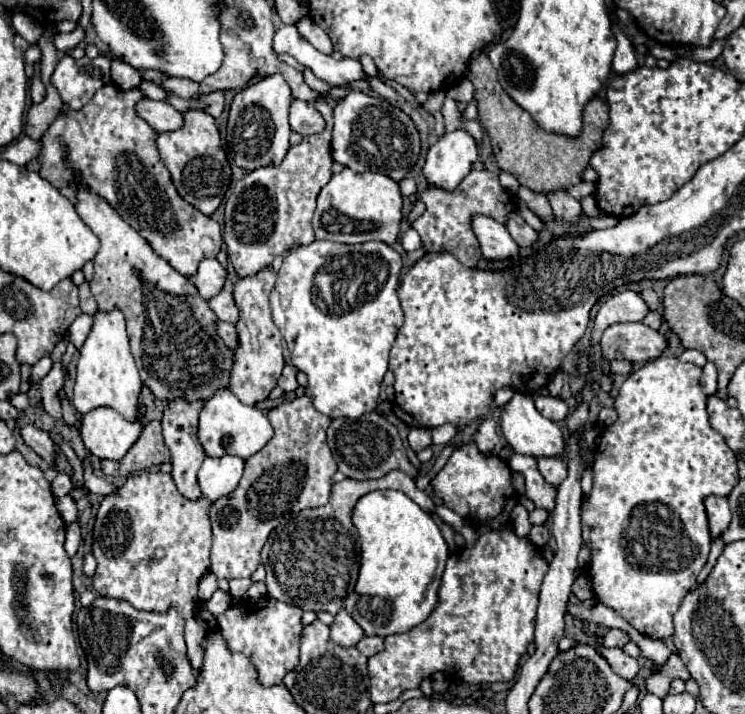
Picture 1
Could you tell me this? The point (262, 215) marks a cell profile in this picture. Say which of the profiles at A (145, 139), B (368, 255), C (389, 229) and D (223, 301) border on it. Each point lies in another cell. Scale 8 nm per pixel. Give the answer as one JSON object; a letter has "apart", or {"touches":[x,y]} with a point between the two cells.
{"A":{"touches":[222,237]},"B":{"touches":[306,244]},"C":{"touches":[316,206]},"D":"apart"}

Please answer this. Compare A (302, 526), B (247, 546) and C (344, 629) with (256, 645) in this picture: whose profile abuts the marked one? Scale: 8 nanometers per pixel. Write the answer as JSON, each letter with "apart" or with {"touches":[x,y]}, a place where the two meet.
{"A":{"touches":[286,602]},"B":"apart","C":"apart"}

